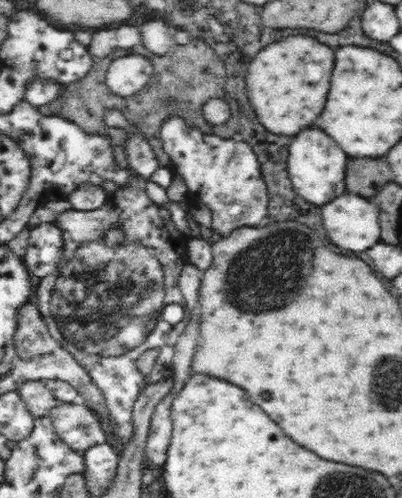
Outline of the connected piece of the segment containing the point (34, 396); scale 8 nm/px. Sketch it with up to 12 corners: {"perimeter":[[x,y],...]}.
{"perimeter":[[45,381],[16,391],[30,414],[46,417],[58,403]]}

